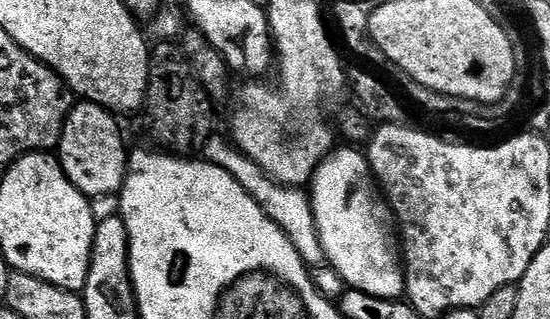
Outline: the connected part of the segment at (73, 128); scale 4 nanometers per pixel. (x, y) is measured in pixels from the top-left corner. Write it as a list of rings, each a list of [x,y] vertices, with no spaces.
[[[80,101],[72,105],[63,126],[63,135],[57,147],[57,161],[67,179],[88,198],[100,198],[106,194],[118,194],[127,175],[129,146],[123,143],[119,131],[120,119],[104,106]]]

